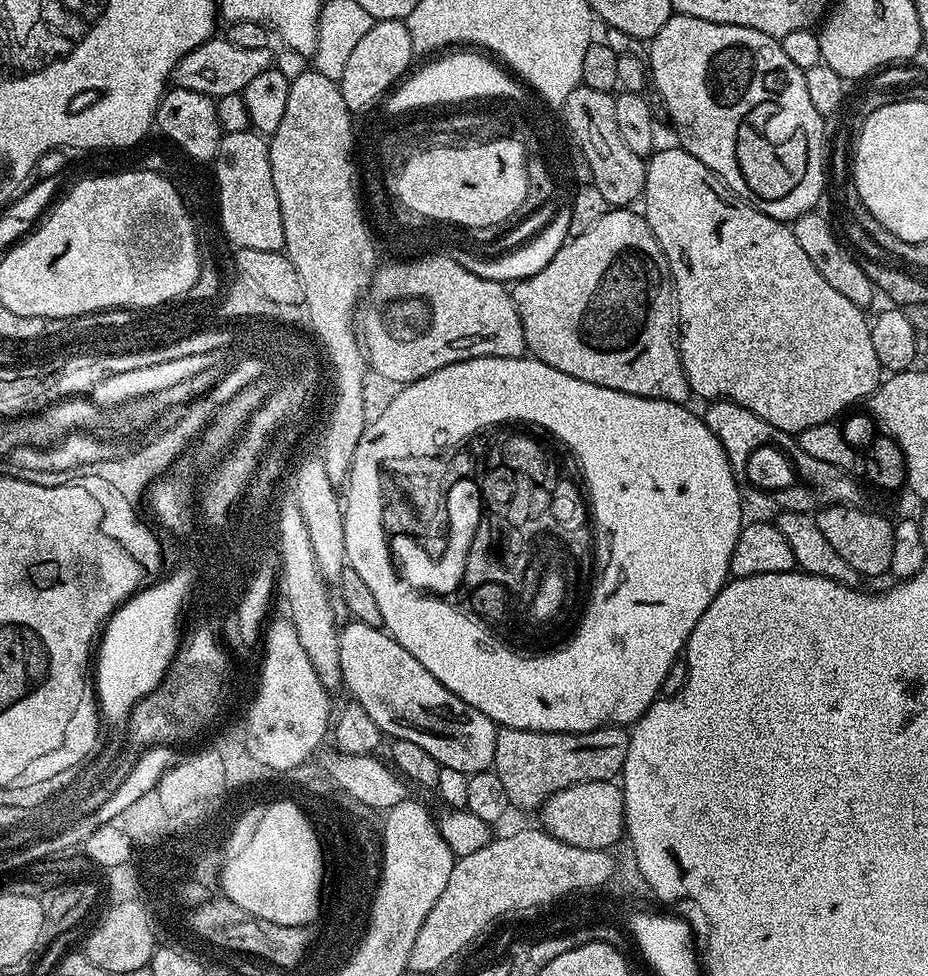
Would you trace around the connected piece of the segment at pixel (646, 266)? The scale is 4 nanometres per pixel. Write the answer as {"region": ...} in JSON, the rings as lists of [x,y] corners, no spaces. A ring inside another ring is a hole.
{"region":[[[616,206],[602,214],[600,218],[584,234],[569,238],[563,246],[538,270],[538,274],[517,280],[511,285],[512,301],[518,310],[518,318],[522,322],[525,349],[535,359],[546,362],[546,366],[554,366],[554,370],[562,370],[562,374],[570,374],[570,378],[582,378],[582,382],[594,382],[594,386],[606,386],[610,390],[618,390],[626,394],[634,394],[642,398],[665,400],[675,404],[687,405],[694,393],[686,378],[686,370],[680,361],[678,347],[678,313],[676,311],[676,289],[672,286],[670,266],[666,262],[666,254],[662,254],[662,246],[654,238],[650,226],[645,222],[639,211],[628,206]]]}

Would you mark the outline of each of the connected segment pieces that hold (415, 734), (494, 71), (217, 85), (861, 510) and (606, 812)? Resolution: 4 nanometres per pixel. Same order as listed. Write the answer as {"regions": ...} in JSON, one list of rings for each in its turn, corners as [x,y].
{"regions":[[[[353,620],[347,623],[339,629],[338,635],[343,685],[381,733],[391,739],[417,743],[441,766],[466,775],[487,771],[493,762],[497,725],[442,686],[442,682],[387,631],[368,623]]],[[[456,50],[454,54],[444,56],[424,67],[418,72],[413,71],[405,77],[387,96],[391,111],[404,110],[410,106],[419,106],[426,102],[440,102],[440,100],[458,100],[468,96],[482,96],[482,94],[502,94],[512,98],[522,98],[527,85],[497,61],[476,50]]],[[[216,36],[184,55],[175,66],[172,80],[179,88],[195,90],[213,99],[225,97],[226,94],[243,93],[258,74],[273,67],[272,51],[271,47],[258,50],[243,49],[234,46],[226,38]]],[[[831,504],[815,513],[818,530],[822,530],[826,542],[830,542],[846,563],[864,578],[890,573],[890,558],[894,551],[893,521],[866,509],[864,506]]],[[[611,780],[575,784],[566,790],[558,790],[558,794],[554,794],[543,804],[538,815],[543,831],[554,838],[570,846],[582,846],[586,850],[602,852],[611,849],[611,844],[618,843],[625,835],[624,789]]]]}

